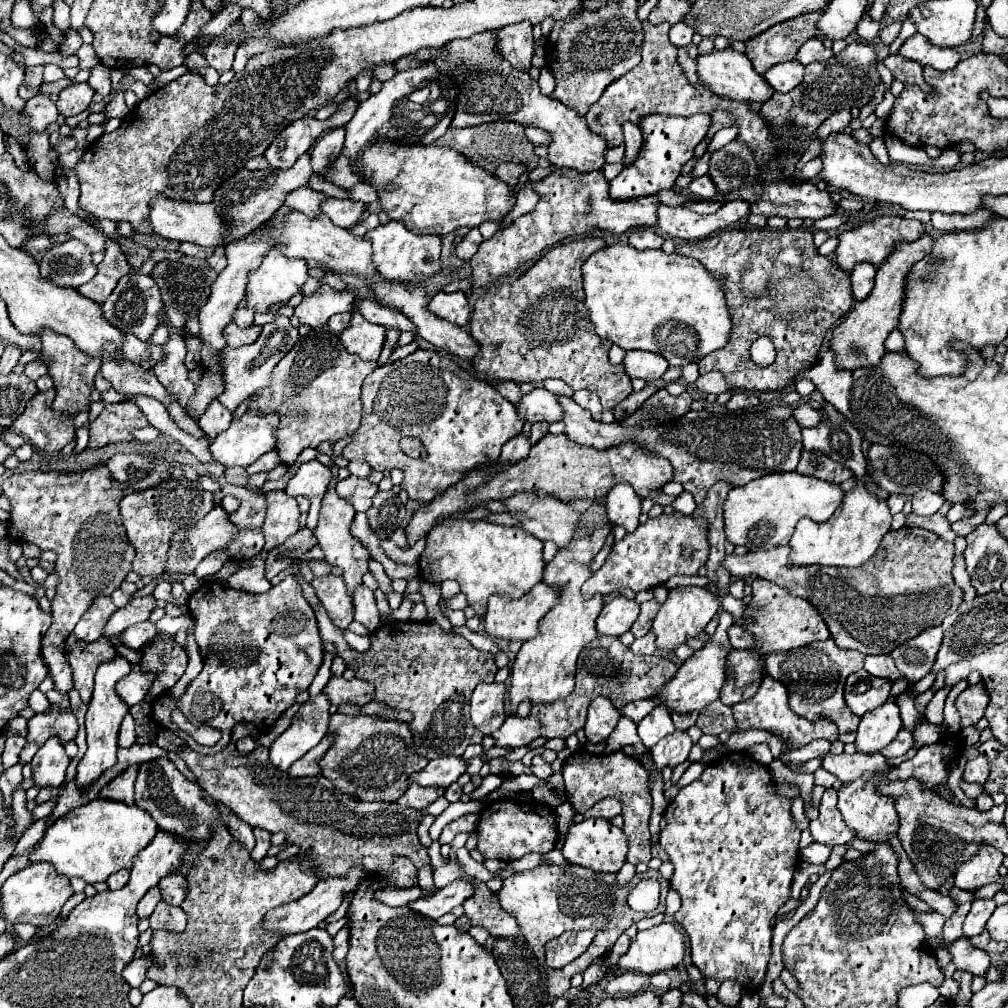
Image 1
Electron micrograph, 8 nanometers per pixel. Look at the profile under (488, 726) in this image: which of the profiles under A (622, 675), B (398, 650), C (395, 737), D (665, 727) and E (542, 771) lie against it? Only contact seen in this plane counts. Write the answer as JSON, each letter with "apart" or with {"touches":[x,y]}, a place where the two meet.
{"A":{"touches":[500,725]},"B":{"touches":[469,706]},"C":"apart","D":"apart","E":"apart"}

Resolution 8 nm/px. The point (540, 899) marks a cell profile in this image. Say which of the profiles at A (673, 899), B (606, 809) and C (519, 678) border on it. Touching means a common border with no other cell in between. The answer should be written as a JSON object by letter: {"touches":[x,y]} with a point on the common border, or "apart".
{"A":{"touches":[665,900]},"B":"apart","C":"apart"}

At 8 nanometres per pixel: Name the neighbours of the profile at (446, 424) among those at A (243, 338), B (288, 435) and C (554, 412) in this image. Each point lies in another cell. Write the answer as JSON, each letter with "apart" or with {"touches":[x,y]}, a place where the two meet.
{"A":"apart","B":{"touches":[361,400]},"C":{"touches":[517,414]}}

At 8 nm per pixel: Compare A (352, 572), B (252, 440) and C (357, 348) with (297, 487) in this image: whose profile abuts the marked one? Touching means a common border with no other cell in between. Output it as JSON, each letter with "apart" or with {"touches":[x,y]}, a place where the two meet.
{"A":{"touches":[319,509]},"B":"apart","C":"apart"}

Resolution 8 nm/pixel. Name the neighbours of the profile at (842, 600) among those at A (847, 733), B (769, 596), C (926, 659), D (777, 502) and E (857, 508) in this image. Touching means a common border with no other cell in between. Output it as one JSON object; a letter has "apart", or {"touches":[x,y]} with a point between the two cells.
{"A":{"touches":[846,648]},"B":{"touches":[799,597]},"C":{"touches":[913,637]},"D":{"touches":[768,549]},"E":{"touches":[832,566]}}

